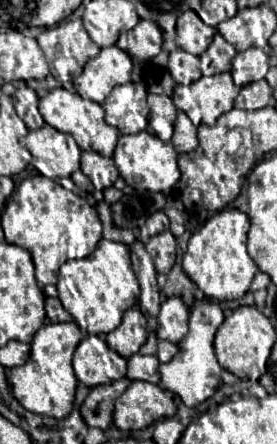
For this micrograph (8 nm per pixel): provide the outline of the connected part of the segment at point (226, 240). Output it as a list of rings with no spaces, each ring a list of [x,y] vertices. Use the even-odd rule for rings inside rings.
[[[225,208],[209,218],[205,226],[191,236],[183,256],[183,270],[207,298],[219,302],[235,300],[249,290],[257,266],[247,254],[247,230],[249,216],[237,208]]]

